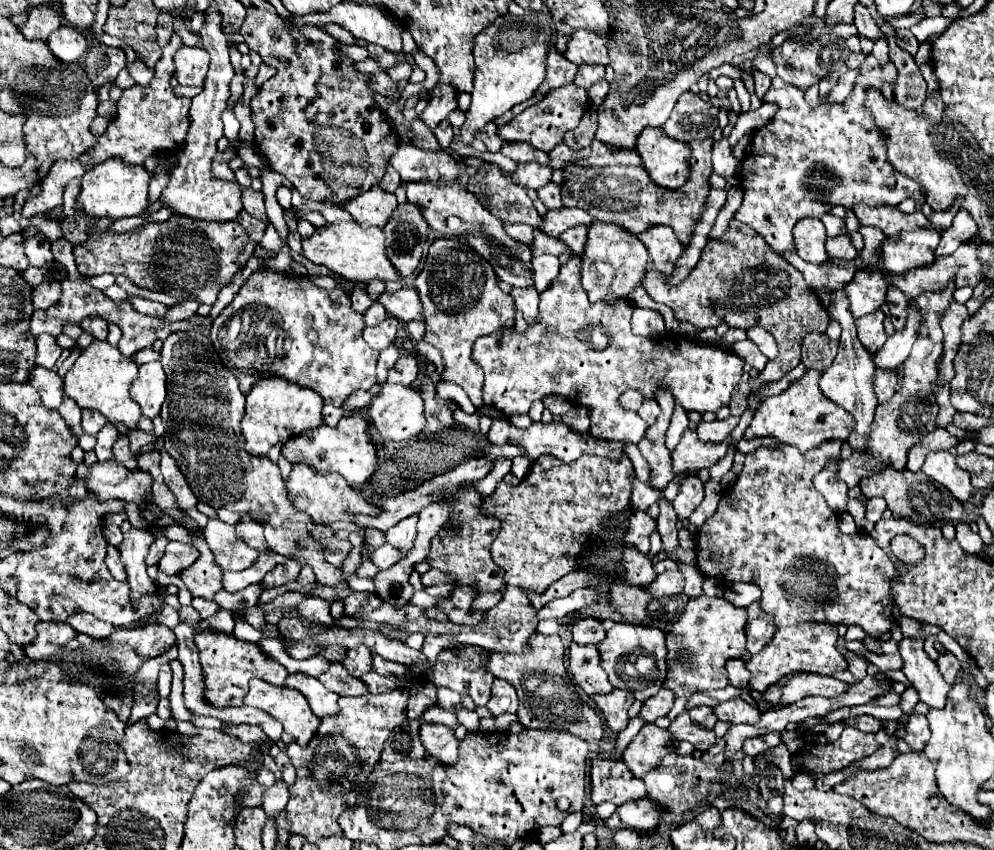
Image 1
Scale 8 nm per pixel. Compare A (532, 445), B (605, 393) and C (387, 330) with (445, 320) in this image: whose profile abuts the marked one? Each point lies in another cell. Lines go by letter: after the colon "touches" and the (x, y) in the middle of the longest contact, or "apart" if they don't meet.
A: apart
B: touches (480, 365)
C: apart

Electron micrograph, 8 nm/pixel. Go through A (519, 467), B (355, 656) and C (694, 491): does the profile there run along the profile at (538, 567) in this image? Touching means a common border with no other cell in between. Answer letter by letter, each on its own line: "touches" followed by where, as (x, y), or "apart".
A: touches (527, 471)
B: apart
C: apart

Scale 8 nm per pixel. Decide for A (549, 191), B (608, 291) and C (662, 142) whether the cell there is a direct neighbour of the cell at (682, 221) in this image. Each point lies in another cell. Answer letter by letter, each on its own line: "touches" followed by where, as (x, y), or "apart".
A: touches (562, 196)
B: touches (616, 226)
C: touches (668, 187)

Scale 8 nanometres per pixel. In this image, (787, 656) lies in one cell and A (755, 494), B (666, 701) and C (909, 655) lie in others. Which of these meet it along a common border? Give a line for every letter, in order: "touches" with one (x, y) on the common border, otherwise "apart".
A: touches (808, 622)
B: apart
C: apart

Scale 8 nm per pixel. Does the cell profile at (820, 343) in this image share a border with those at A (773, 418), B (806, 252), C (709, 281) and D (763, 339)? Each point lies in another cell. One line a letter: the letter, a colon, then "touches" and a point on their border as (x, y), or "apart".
A: touches (815, 369)
B: apart
C: touches (803, 340)
D: apart

